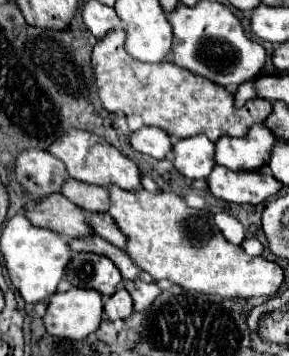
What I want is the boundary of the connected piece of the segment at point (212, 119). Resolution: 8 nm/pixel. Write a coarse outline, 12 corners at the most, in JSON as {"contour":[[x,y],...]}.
{"contour":[[123,29],[91,55],[109,113],[171,137],[243,137],[273,103],[175,63],[143,63]]}

